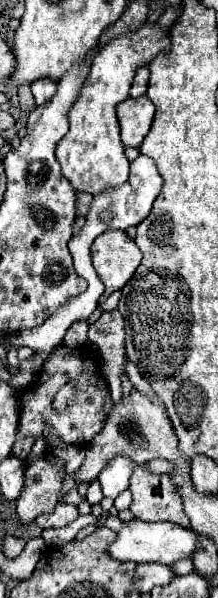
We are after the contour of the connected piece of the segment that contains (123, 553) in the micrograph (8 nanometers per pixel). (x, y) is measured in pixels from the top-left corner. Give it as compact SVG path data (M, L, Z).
M132 519L116 533L116 539L106 547L106 555L116 561L172 565L174 561L190 557L194 553L196 537L198 535L192 529L182 529L180 525L174 525L174 523L144 523L144 521Z

